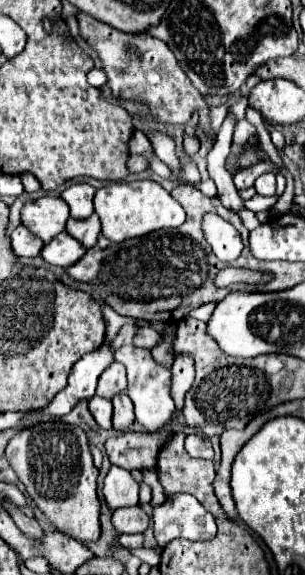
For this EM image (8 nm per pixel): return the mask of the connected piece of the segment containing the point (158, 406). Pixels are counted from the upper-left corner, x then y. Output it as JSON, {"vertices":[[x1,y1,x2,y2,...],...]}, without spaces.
{"vertices":[[124,345,118,351,114,351,114,359,124,363,126,371,128,371,128,397,134,403,134,411,136,411,136,421,148,431,154,433,158,429,164,427,166,421,170,421,172,413,174,413,174,401,170,397,170,371,164,369,162,365,158,365,148,349,140,349,134,345]]}

